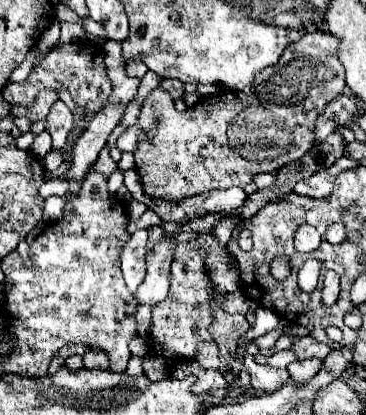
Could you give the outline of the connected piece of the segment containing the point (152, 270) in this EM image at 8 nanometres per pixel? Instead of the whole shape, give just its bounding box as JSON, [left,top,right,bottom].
[137,227,177,305]

